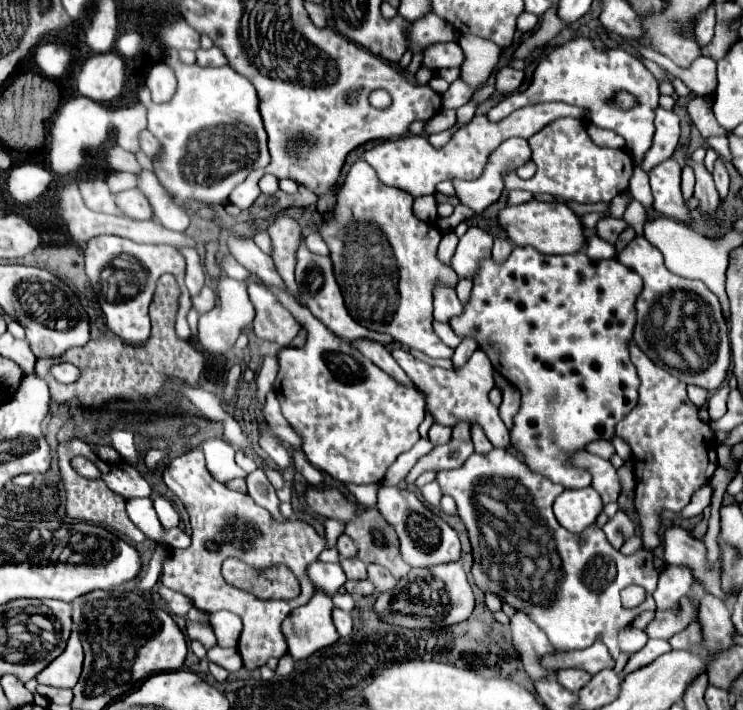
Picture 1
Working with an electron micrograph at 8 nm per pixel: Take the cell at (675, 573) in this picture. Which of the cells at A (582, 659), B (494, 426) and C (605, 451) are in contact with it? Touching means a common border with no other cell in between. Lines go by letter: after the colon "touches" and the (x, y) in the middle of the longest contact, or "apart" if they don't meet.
A: apart
B: apart
C: apart

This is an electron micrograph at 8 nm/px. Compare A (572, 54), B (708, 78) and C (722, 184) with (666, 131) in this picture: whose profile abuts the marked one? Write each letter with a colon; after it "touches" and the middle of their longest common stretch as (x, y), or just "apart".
A: touches (653, 135)
B: apart
C: apart

